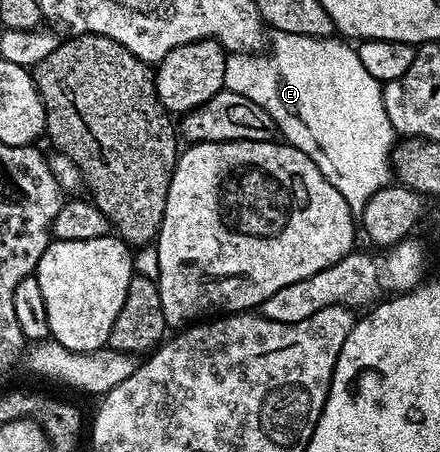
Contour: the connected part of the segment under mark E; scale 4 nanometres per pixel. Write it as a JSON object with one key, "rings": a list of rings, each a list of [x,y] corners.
{"rings":[[[277,32],[273,37],[274,39],[271,42],[269,39],[268,49],[265,52],[234,52],[227,57],[226,67],[224,68],[225,89],[236,92],[236,96],[244,96],[248,100],[252,100],[252,104],[260,104],[260,108],[264,108],[264,112],[268,112],[268,116],[272,116],[272,120],[278,126],[278,134],[289,145],[294,146],[300,152],[304,152],[304,156],[308,156],[308,160],[312,160],[312,164],[316,164],[316,168],[320,168],[320,172],[324,172],[328,184],[332,184],[332,188],[336,188],[336,192],[340,192],[340,196],[344,196],[350,210],[361,212],[368,204],[368,200],[372,200],[372,196],[377,190],[391,185],[392,182],[392,147],[395,145],[396,135],[388,120],[388,112],[384,112],[383,83],[377,82],[365,70],[364,64],[360,64],[357,49],[341,37],[313,38],[292,32]]]}

